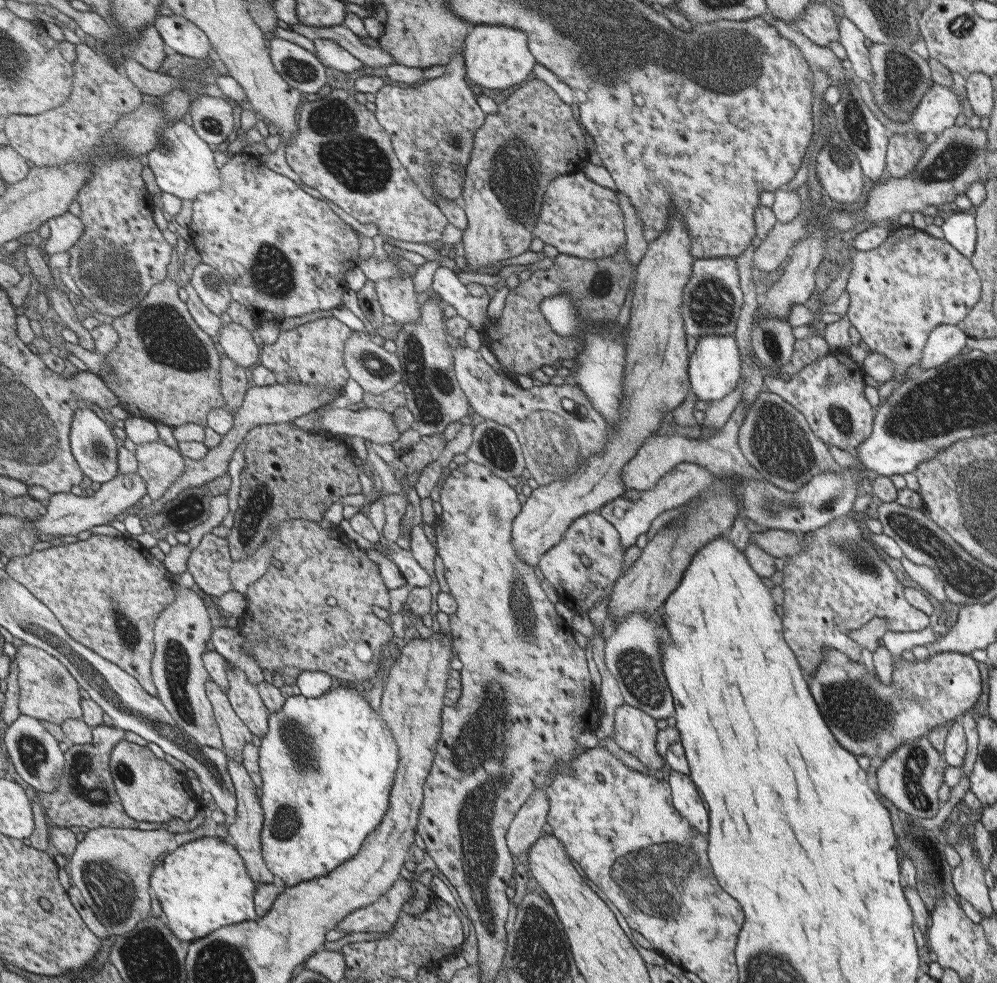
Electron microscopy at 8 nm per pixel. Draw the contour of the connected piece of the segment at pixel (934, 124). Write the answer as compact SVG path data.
M933 83L912 111L910 120L918 137L927 131L937 135L952 126L960 113L957 96L951 92L950 87Z

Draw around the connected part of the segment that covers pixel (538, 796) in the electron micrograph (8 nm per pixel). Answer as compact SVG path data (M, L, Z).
M537 787L529 799L517 811L516 818L509 823L508 847L513 856L527 852L529 847L542 837L540 833L543 823L546 822L548 800L545 788Z

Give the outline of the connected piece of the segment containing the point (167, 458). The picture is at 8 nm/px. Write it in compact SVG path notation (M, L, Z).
M157 440L136 445L137 472L147 483L147 495L154 502L185 473L185 456Z

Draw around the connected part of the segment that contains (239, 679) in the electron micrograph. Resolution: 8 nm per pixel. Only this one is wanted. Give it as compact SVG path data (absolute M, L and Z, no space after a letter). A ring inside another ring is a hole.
M233 664L228 668L230 688L228 698L230 699L236 713L249 726L251 732L262 738L270 730L269 717L271 712L258 692L258 685L251 684L245 676L245 670L240 670Z

